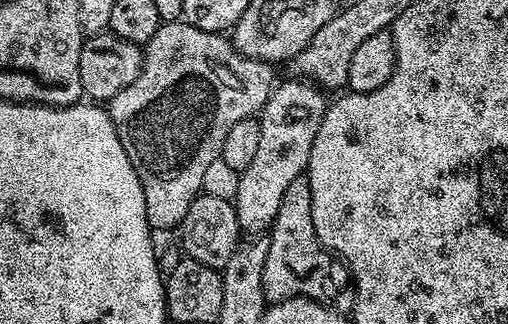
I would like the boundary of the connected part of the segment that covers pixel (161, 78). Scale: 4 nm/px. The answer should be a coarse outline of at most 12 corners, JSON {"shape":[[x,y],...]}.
{"shape":[[166,19],[107,104],[150,229],[176,229],[272,63]]}

